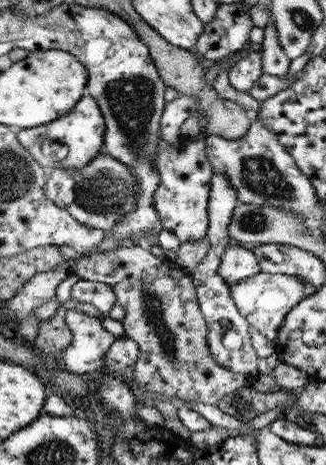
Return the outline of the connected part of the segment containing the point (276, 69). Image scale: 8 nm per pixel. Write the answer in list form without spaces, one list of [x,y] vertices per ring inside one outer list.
[[[273,21],[264,28],[264,40],[258,48],[262,53],[263,74],[281,78],[289,72],[291,60],[287,58],[282,46],[279,45],[277,29]]]

